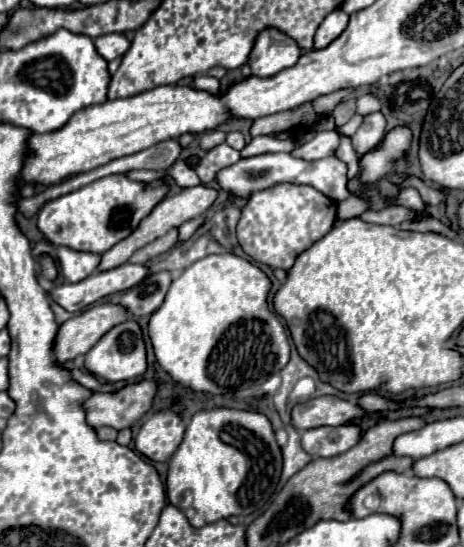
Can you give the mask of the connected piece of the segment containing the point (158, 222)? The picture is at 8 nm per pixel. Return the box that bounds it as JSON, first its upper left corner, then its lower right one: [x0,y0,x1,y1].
[96,185,218,271]

